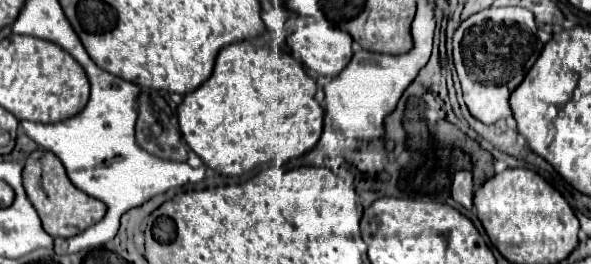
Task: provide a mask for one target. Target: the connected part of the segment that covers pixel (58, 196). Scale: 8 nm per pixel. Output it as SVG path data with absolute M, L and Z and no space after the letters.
M37 149L29 155L25 169L23 169L23 185L25 185L29 201L33 203L33 207L37 209L37 213L43 221L43 229L51 237L69 239L69 237L85 231L87 227L95 225L97 221L101 221L107 213L107 207L99 199L93 199L91 195L83 193L69 181L63 163L51 151Z

